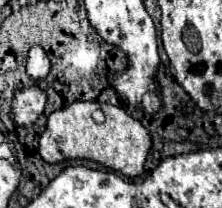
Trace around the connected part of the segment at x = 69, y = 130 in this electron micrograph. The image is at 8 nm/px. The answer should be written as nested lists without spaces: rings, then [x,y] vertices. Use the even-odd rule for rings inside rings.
[[[72,102],[70,106],[54,110],[48,116],[46,130],[40,136],[38,152],[50,164],[56,164],[68,158],[86,158],[106,168],[112,168],[124,176],[134,178],[142,174],[150,146],[152,142],[150,142],[148,130],[136,118],[126,114],[122,108],[112,104],[98,104],[98,102]],[[98,108],[104,110],[102,124],[94,122],[92,118],[92,112]]]

